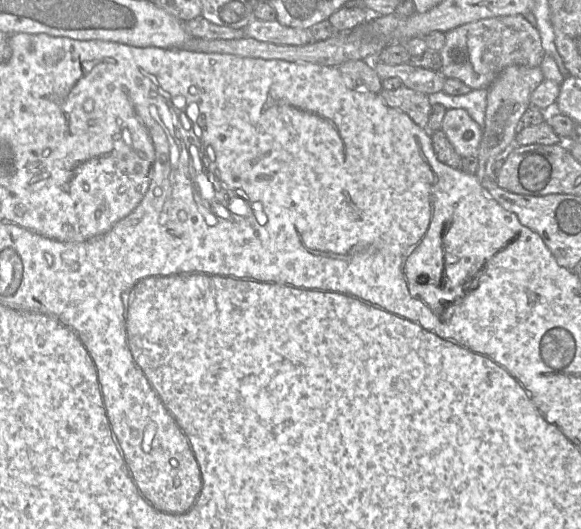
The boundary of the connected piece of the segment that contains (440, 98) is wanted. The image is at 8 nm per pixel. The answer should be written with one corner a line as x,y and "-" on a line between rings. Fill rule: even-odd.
475,89
464,95
452,96
446,94
444,91
439,91
428,95
428,99
431,105
440,104
446,109
464,109
483,129
485,124
487,93
488,89

